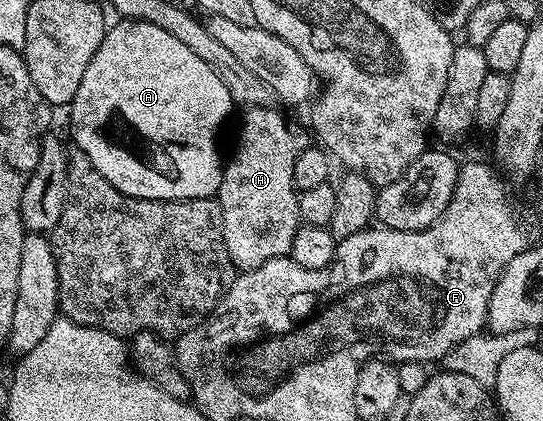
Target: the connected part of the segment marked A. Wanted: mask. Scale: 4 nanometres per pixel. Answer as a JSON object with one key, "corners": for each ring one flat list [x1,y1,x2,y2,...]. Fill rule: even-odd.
{"corners":[[122,20,119,26,111,25,106,31,100,48,96,48,96,56,92,56,92,64,88,64,88,72,84,72,84,80,80,80,80,88,76,88,76,96,70,101,68,113,70,113,70,126,74,129,73,145,81,148,84,156,92,160,94,170,104,176,120,192,124,192,133,198,212,198,215,197,222,183,224,173,224,157,218,151,218,129,230,118,230,113,236,110,234,97,224,88,224,80,196,56,186,45,180,44,176,36,164,32,164,28,156,28,156,24]]}

